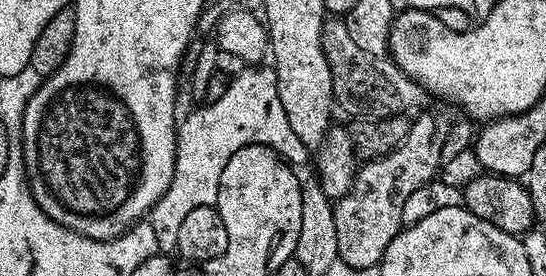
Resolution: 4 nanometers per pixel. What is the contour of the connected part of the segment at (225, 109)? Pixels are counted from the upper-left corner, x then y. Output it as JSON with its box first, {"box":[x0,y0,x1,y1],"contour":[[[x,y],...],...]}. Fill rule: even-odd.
{"box":[149,69,303,252],"contour":[[[247,69],[244,75],[239,75],[228,82],[225,93],[217,101],[199,105],[196,111],[191,111],[187,116],[182,116],[177,127],[177,138],[175,140],[175,172],[171,175],[171,183],[167,185],[166,193],[155,202],[155,206],[149,212],[149,221],[153,225],[153,233],[157,233],[157,245],[159,251],[174,252],[177,248],[177,229],[181,229],[181,221],[185,216],[193,213],[195,207],[215,207],[221,199],[221,184],[223,172],[220,164],[215,164],[215,151],[220,157],[231,155],[234,151],[246,149],[251,143],[261,143],[279,152],[284,159],[299,157],[299,151],[303,144],[289,127],[289,120],[285,117],[285,109],[281,109],[281,99],[277,93],[274,70],[259,71],[263,69]],[[211,139],[215,151],[211,147],[203,147]]]}

